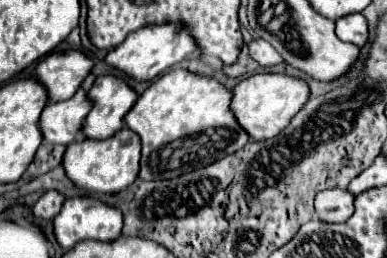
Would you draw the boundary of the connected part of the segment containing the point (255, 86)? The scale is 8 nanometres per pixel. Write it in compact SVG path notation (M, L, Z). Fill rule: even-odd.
M260 73L250 75L232 89L230 111L234 113L238 125L250 135L250 141L264 141L278 135L296 115L308 99L308 87L304 81L280 73Z

